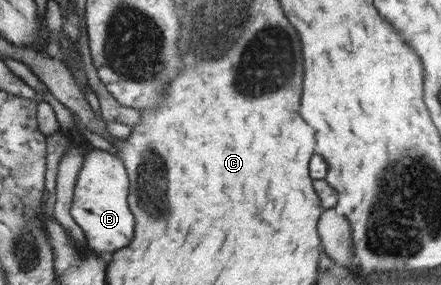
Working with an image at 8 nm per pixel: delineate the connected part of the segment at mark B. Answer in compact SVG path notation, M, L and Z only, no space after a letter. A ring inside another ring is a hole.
M89 148L79 171L74 198L70 206L73 220L82 228L88 248L95 253L111 252L125 248L134 234L134 216L128 207L130 182L119 156L111 151Z

